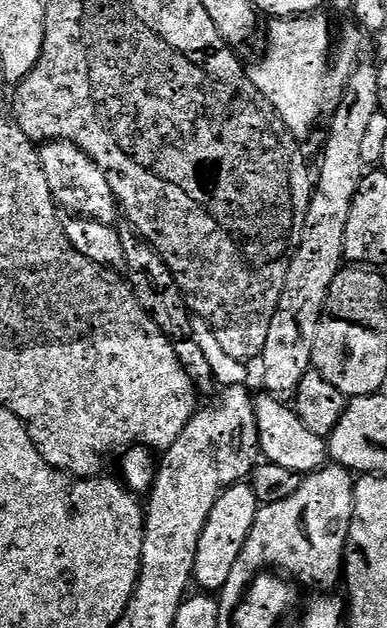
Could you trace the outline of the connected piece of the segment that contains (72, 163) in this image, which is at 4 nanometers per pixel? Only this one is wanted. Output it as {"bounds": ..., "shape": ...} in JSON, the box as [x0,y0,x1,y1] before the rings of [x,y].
{"bounds":[40,140,119,225],"shape":[[[51,140],[41,145],[40,155],[44,166],[44,178],[48,178],[50,193],[54,195],[55,205],[59,209],[67,208],[75,217],[83,220],[99,220],[101,224],[113,225],[114,219],[119,219],[118,199],[112,194],[112,186],[108,186],[108,178],[104,174],[104,170],[100,170],[100,166],[96,166],[96,162],[92,162],[92,158],[88,158],[88,154],[84,154],[84,150],[80,150],[67,140]]]}

